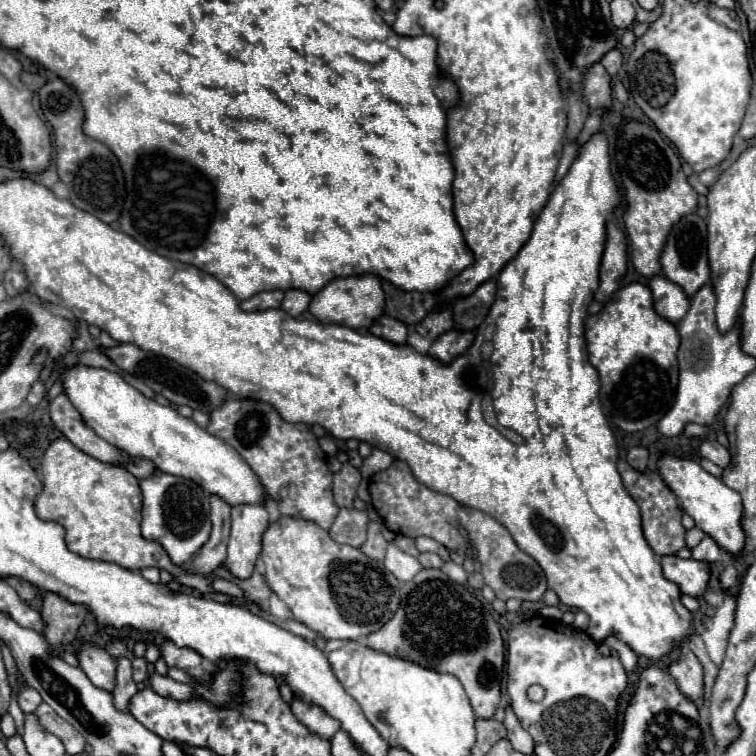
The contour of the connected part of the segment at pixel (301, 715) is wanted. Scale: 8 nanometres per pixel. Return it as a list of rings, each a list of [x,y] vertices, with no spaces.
[[[294,698],[292,702],[292,714],[298,722],[302,722],[310,732],[324,740],[332,740],[332,736],[340,730],[340,724],[334,718],[328,718],[324,710],[316,710],[316,706],[304,706],[300,698]]]

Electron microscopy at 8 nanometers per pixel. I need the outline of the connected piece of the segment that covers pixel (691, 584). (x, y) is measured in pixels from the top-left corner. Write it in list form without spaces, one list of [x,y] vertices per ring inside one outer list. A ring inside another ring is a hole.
[[[664,556],[662,558],[664,576],[676,582],[682,594],[688,596],[702,596],[710,582],[710,566],[698,560],[684,560],[680,556]]]

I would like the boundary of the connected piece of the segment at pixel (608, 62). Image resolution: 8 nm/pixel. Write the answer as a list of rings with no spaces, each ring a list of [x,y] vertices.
[[[616,48],[616,50],[612,50],[612,54],[606,54],[602,66],[606,68],[606,72],[610,76],[616,76],[618,70],[620,70],[620,66],[622,66],[622,52]]]

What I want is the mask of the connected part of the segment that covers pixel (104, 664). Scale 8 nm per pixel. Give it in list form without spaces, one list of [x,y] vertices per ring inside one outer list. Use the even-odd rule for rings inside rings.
[[[84,644],[78,652],[78,660],[80,660],[80,668],[84,670],[84,674],[92,680],[96,688],[106,690],[106,692],[114,690],[116,660],[104,648]]]

